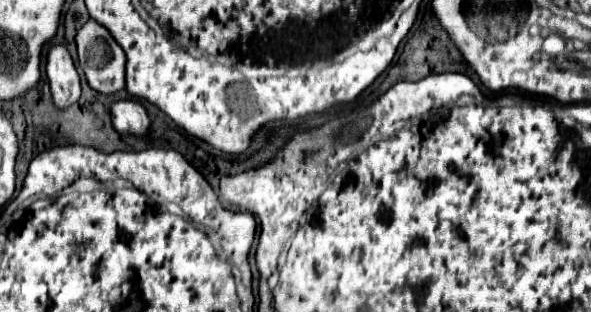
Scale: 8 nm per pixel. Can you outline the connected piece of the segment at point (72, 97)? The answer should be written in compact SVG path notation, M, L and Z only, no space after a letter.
M56 44L48 50L46 76L50 80L54 104L58 108L68 108L80 98L80 76L74 68L72 56L62 44Z

